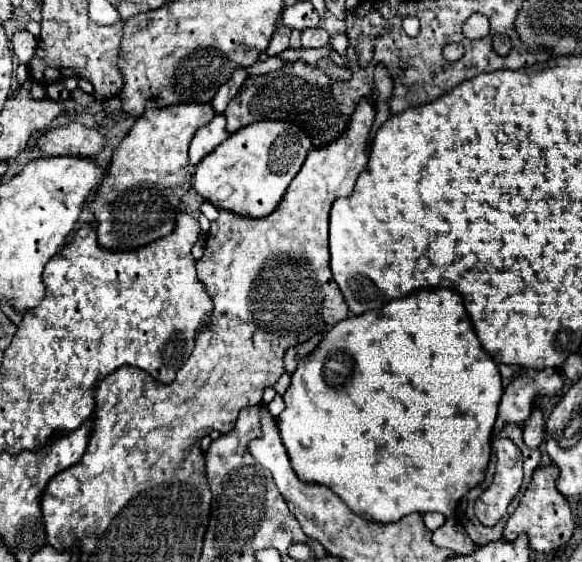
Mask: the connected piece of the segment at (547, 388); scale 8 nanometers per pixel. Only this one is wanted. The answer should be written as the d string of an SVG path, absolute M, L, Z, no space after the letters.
M524 369L502 395L498 409L498 423L524 423L530 417L536 395L562 393L562 375L556 369L544 369L540 373Z

